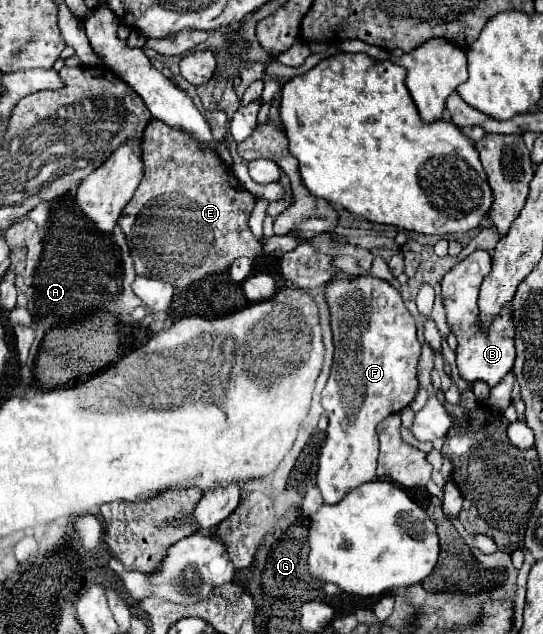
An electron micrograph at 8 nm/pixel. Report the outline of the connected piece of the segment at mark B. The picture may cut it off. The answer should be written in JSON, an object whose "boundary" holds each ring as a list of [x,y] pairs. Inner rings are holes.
{"boundary":[[[475,250],[469,254],[465,260],[455,264],[451,268],[443,282],[441,282],[441,294],[445,300],[447,308],[447,322],[451,326],[451,332],[455,332],[459,346],[457,346],[457,368],[461,378],[473,386],[477,380],[487,382],[489,386],[495,386],[503,380],[503,376],[513,368],[516,352],[513,348],[513,320],[511,307],[505,307],[499,313],[502,320],[494,320],[494,331],[483,332],[477,322],[477,296],[479,296],[479,286],[483,278],[491,270],[491,256],[485,250]]]}

